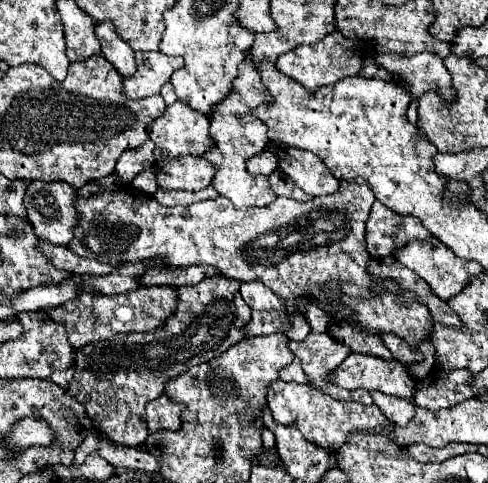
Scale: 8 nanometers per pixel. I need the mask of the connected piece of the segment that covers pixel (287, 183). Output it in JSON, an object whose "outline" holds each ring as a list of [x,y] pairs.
{"outline":[[[274,170],[268,180],[270,180],[270,188],[272,188],[272,192],[274,192],[276,196],[288,196],[288,198],[298,200],[298,202],[312,200],[310,194],[302,192],[302,188],[298,188],[298,186],[296,186],[284,172],[280,172],[280,170]]]}

